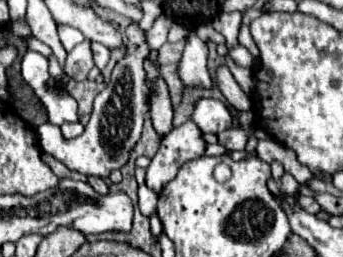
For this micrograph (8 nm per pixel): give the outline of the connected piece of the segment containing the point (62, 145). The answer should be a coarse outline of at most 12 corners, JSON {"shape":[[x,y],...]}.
{"shape":[[145,32],[129,50],[97,94],[85,132],[65,140],[49,122],[41,150],[103,178],[121,168],[147,114]]}

